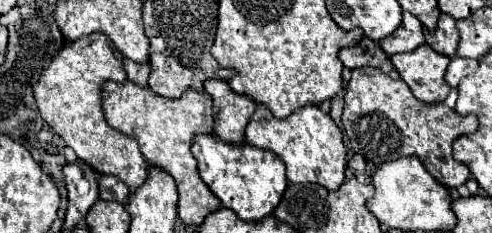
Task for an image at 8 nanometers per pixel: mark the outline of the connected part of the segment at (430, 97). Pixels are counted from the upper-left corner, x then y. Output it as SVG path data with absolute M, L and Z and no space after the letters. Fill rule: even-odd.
M424 43L410 53L398 53L390 59L414 97L428 103L438 103L448 97L450 87L444 81L444 73L450 65L450 59L446 55L436 53Z

